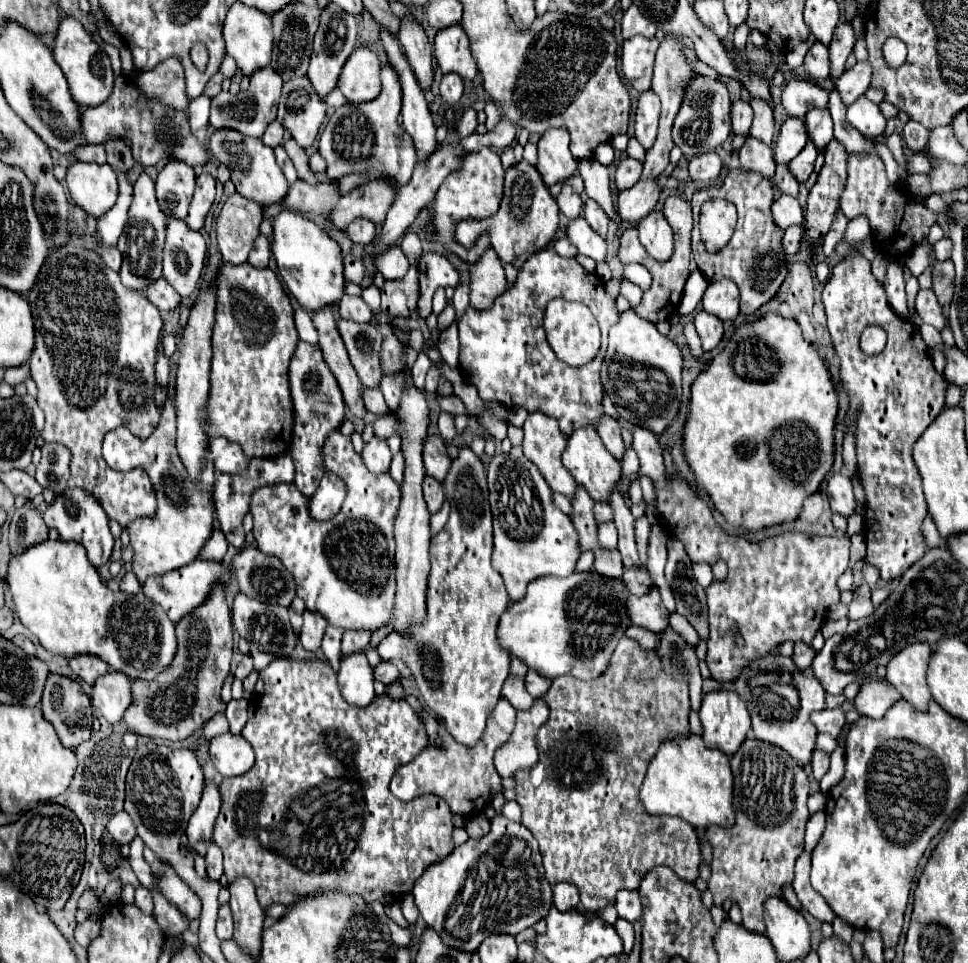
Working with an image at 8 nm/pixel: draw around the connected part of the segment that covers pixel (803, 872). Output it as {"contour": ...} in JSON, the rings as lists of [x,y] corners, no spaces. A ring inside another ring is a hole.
{"contour":[[[804,852],[796,860],[796,872],[794,872],[792,888],[794,888],[794,892],[802,904],[802,910],[810,912],[820,922],[832,922],[836,918],[836,914],[828,906],[828,902],[810,886],[810,854],[808,852]]]}

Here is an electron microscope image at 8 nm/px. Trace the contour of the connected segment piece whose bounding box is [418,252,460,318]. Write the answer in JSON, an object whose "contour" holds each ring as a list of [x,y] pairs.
{"contour":[[[424,252],[418,262],[420,296],[418,300],[418,312],[422,318],[428,318],[432,314],[432,296],[438,286],[456,288],[460,284],[460,272],[442,256],[436,252]]]}

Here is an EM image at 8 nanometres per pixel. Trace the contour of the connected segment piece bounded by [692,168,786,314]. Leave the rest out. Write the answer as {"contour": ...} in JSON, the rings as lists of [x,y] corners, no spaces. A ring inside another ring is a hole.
{"contour":[[[740,168],[730,170],[724,184],[720,188],[704,188],[698,190],[692,196],[692,214],[694,214],[694,230],[692,230],[692,252],[696,258],[696,264],[700,272],[708,280],[722,280],[730,278],[740,288],[740,312],[752,314],[762,304],[766,304],[780,288],[780,284],[786,278],[786,264],[782,254],[782,230],[774,226],[774,220],[770,218],[770,204],[774,200],[772,182],[762,178],[760,174],[742,174]],[[728,196],[728,200],[738,208],[738,224],[734,230],[734,236],[730,242],[718,250],[708,252],[700,240],[700,228],[698,228],[698,210],[700,204],[708,198],[722,198]]]}

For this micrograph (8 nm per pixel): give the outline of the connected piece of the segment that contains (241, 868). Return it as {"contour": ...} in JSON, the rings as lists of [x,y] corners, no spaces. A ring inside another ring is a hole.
{"contour":[[[274,658],[264,670],[260,670],[260,680],[250,698],[248,722],[242,728],[242,734],[252,744],[252,748],[256,752],[256,762],[246,774],[222,780],[222,808],[220,808],[220,816],[216,822],[212,842],[218,842],[218,846],[224,852],[224,874],[228,876],[228,880],[232,880],[234,876],[248,876],[256,886],[256,894],[258,894],[262,908],[268,908],[270,904],[292,904],[306,894],[316,894],[316,892],[326,892],[326,890],[360,894],[366,902],[396,898],[396,896],[412,892],[414,882],[422,876],[422,870],[426,870],[426,866],[430,866],[430,862],[436,862],[438,858],[444,858],[444,854],[450,854],[450,850],[452,850],[452,842],[450,842],[452,814],[450,814],[450,808],[446,806],[446,802],[442,802],[440,798],[430,798],[430,796],[402,802],[388,788],[394,770],[400,764],[410,762],[418,754],[418,750],[422,750],[422,746],[426,746],[426,742],[428,742],[428,736],[426,736],[420,716],[404,700],[392,700],[388,694],[382,694],[382,696],[376,696],[376,700],[366,708],[350,706],[344,702],[344,698],[340,698],[336,674],[328,662]]]}

